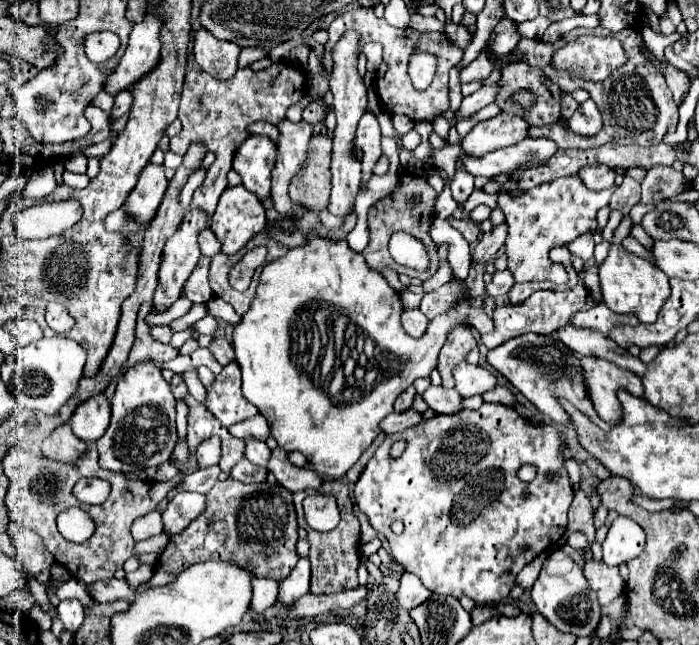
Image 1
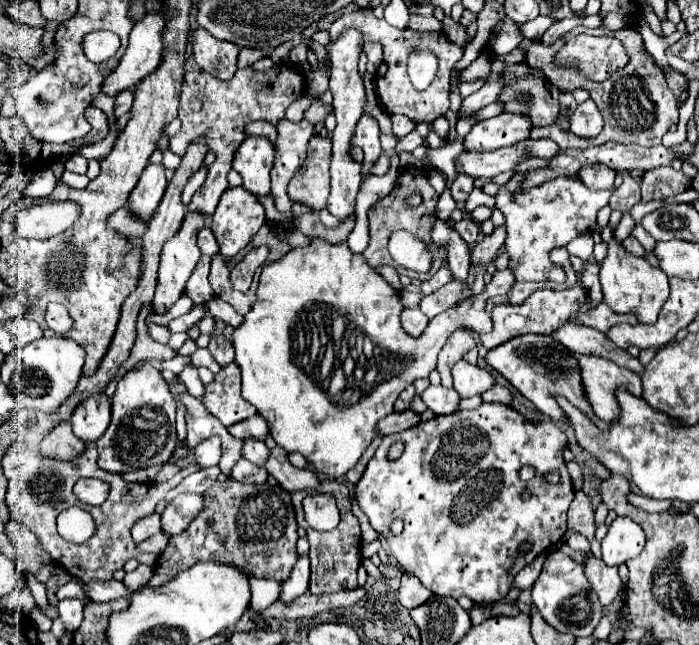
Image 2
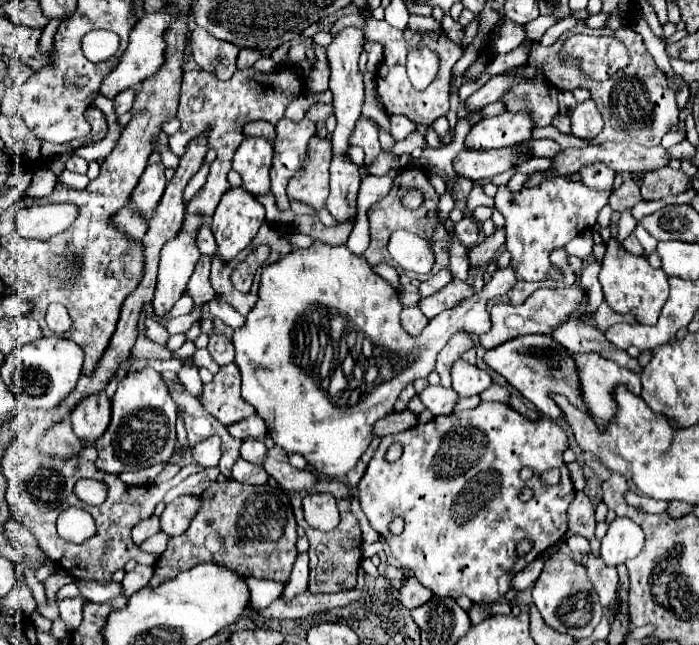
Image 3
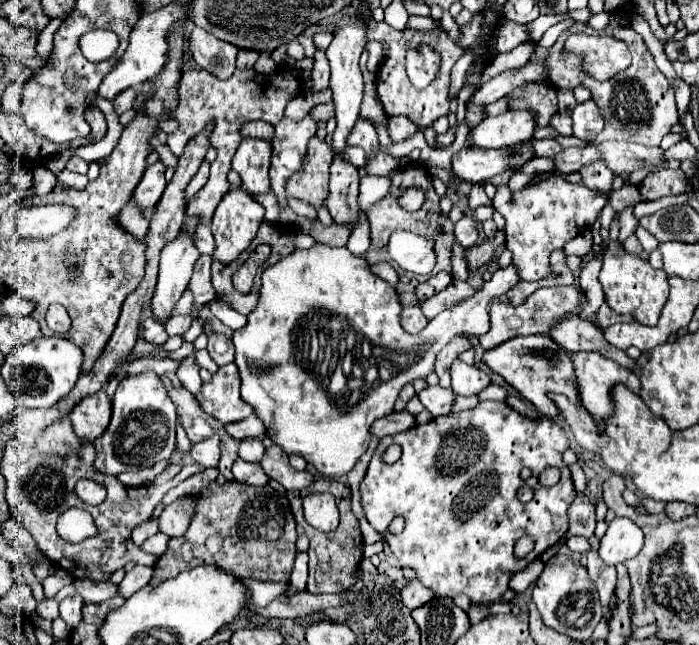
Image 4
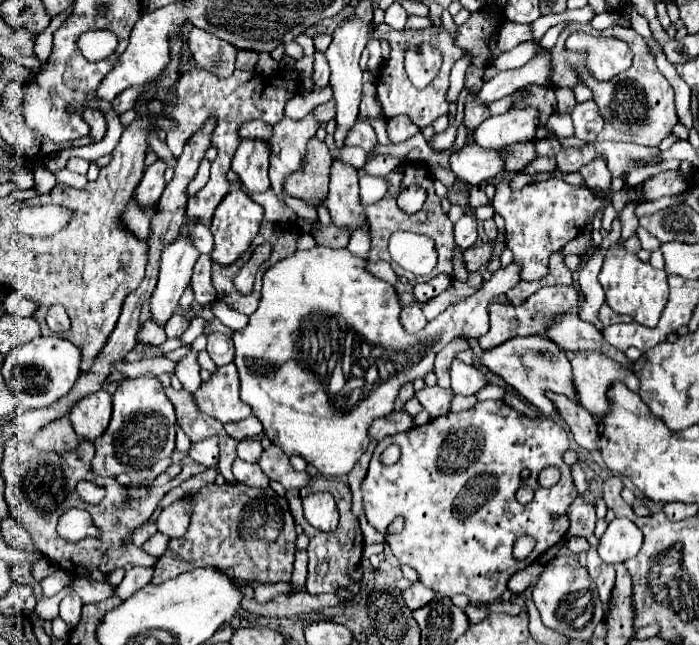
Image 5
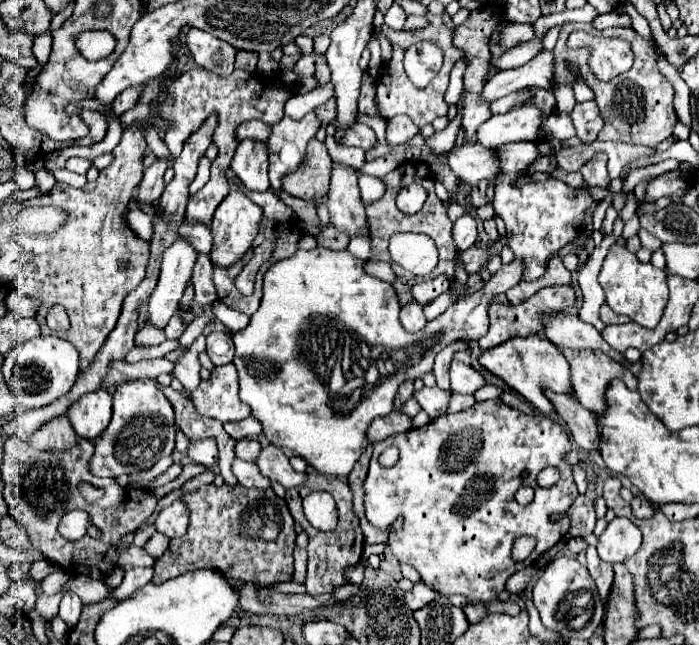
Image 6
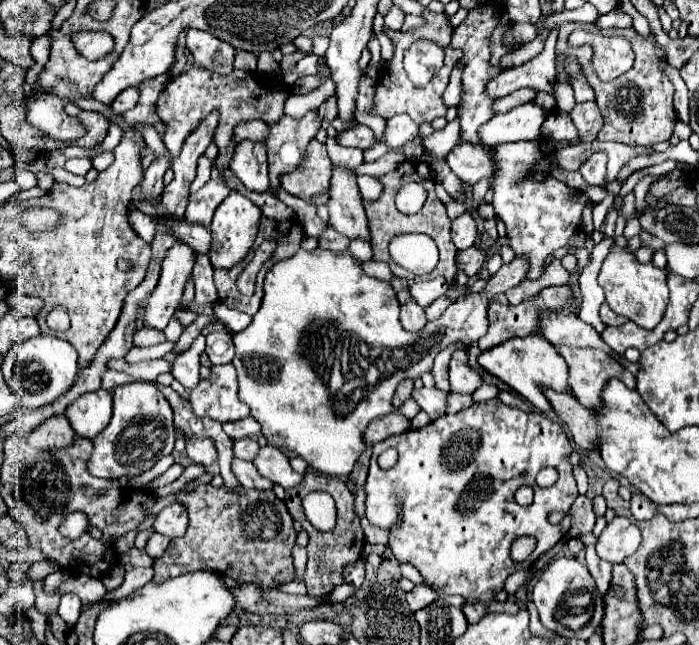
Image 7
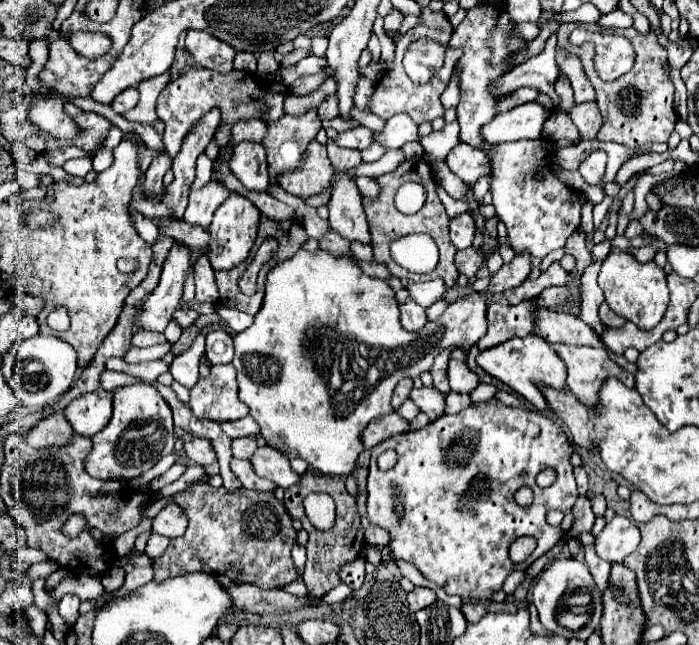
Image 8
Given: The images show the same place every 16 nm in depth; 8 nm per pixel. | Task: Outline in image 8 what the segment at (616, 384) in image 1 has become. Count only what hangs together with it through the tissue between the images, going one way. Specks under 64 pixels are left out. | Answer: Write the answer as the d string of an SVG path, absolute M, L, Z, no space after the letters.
M556 344L558 356L568 366L568 388L578 396L580 402L592 406L596 404L596 396L600 394L600 384L608 380L608 376L616 376L628 388L634 388L634 376L622 366L618 366L610 356L600 348L574 348Z

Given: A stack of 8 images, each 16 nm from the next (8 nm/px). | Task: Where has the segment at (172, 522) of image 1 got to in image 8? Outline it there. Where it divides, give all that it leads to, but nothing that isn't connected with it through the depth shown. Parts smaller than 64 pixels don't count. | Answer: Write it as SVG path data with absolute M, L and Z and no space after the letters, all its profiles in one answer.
M172 502L154 518L152 530L168 538L178 538L178 536L184 536L186 526L188 526L188 518L184 516L184 510Z

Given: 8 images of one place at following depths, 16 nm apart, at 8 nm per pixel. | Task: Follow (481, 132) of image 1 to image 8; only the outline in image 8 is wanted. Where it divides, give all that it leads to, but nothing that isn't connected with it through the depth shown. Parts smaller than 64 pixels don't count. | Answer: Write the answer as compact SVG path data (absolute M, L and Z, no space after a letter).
M526 102L512 108L506 114L494 116L482 126L482 136L486 144L502 144L514 140L536 140L540 138L542 124L552 112L536 102Z

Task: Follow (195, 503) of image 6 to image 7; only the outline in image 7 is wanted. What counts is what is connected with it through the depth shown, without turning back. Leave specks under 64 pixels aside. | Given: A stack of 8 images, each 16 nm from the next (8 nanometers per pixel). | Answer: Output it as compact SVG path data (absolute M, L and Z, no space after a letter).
M204 484L192 492L182 492L178 500L188 508L190 526L186 534L182 538L174 538L164 556L154 562L156 584L200 568L220 572L238 584L252 582L260 588L274 588L294 580L294 520L286 502L280 500L274 490L248 490L244 486L216 488L212 484Z

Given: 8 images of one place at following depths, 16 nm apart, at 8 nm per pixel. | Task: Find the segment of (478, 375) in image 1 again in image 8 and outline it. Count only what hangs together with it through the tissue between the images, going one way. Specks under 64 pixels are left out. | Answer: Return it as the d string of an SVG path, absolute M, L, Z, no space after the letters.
M450 360L448 380L450 380L450 390L460 392L460 394L470 394L476 386L482 384L478 374L472 372L464 362L458 362L458 360Z

